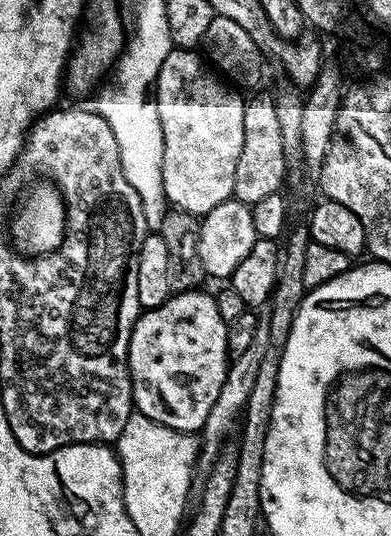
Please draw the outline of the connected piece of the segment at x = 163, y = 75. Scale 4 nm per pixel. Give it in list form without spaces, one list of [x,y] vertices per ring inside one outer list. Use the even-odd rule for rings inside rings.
[[[172,47],[165,62],[161,62],[161,70],[155,83],[155,101],[163,135],[163,189],[172,209],[187,211],[195,217],[202,218],[206,212],[213,210],[213,206],[221,206],[221,202],[232,199],[237,158],[241,158],[241,146],[245,142],[245,100],[238,95],[242,96],[208,67],[198,51]]]

